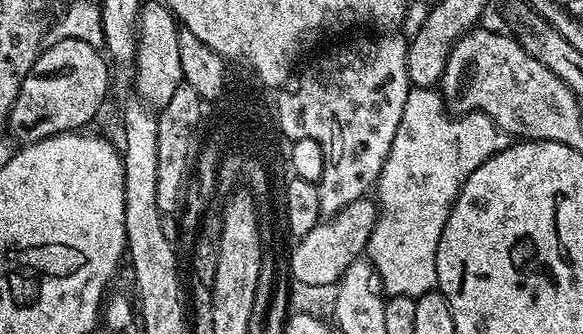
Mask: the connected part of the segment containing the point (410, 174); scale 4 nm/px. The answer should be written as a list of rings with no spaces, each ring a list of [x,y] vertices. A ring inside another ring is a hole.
[[[412,87],[409,90],[406,97],[406,105],[402,109],[402,121],[398,121],[398,133],[394,133],[394,141],[390,145],[390,153],[382,165],[382,173],[376,178],[374,199],[378,204],[378,214],[374,229],[370,233],[370,241],[366,252],[368,262],[374,265],[374,269],[380,278],[380,283],[384,286],[388,295],[405,295],[411,299],[416,299],[420,295],[425,295],[427,291],[437,290],[436,254],[438,253],[438,241],[442,237],[442,229],[452,212],[452,202],[458,197],[458,193],[465,181],[470,177],[470,173],[474,173],[474,169],[478,169],[478,165],[485,163],[492,155],[505,151],[509,145],[509,135],[491,117],[483,115],[481,111],[468,111],[464,115],[457,117],[444,106],[444,96],[440,94],[436,87]]]

